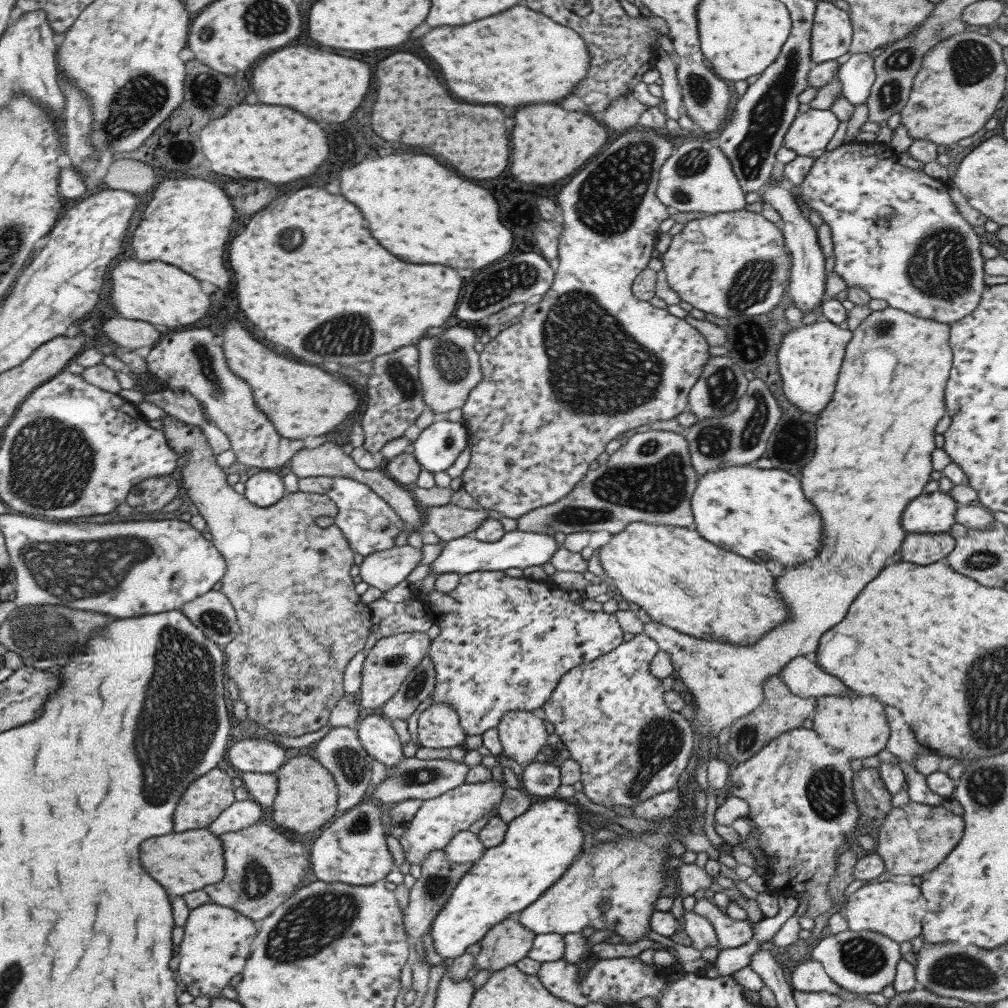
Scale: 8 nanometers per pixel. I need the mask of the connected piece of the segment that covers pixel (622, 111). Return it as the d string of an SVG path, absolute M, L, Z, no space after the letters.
M631 94L620 96L611 100L609 107L605 107L603 114L603 124L609 126L614 131L627 132L637 127L641 113L649 106L638 102Z

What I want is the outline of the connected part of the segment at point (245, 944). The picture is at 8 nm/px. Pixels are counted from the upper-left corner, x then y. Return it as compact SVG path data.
M204 904L201 908L194 908L184 928L177 954L178 976L184 989L193 997L217 998L229 980L247 964L253 938L253 920L232 907Z

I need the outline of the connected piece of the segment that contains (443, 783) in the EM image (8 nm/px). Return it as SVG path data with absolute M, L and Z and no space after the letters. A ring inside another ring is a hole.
M403 757L394 766L387 766L386 772L385 779L374 787L373 796L380 804L386 802L398 803L413 798L422 801L437 798L444 792L465 782L468 766L465 763L447 759L421 760L416 757Z

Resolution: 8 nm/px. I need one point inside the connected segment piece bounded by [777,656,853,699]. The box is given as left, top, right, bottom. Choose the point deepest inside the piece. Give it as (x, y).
(804, 679)

